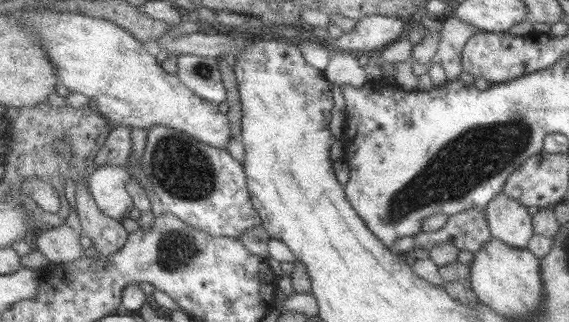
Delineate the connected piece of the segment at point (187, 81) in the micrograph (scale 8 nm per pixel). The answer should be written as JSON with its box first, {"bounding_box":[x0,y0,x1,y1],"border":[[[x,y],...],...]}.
{"bounding_box":[177,55,228,101],"border":[[[183,55],[177,57],[177,74],[185,85],[207,101],[228,101],[228,89],[220,70],[220,62],[214,57]]]}

